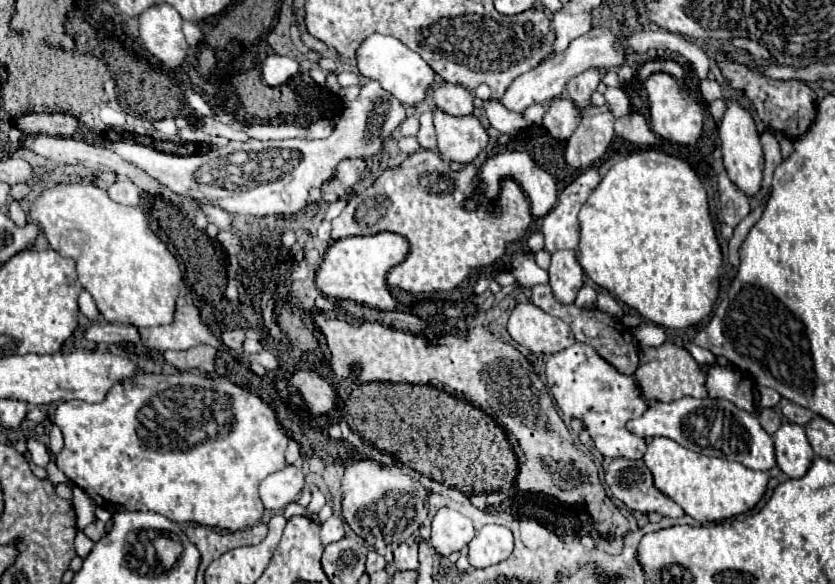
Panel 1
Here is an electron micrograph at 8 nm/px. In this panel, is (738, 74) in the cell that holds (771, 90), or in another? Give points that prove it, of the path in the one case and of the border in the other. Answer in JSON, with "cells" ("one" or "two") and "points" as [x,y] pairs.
{"cells":"one","points":[[769,88]]}

